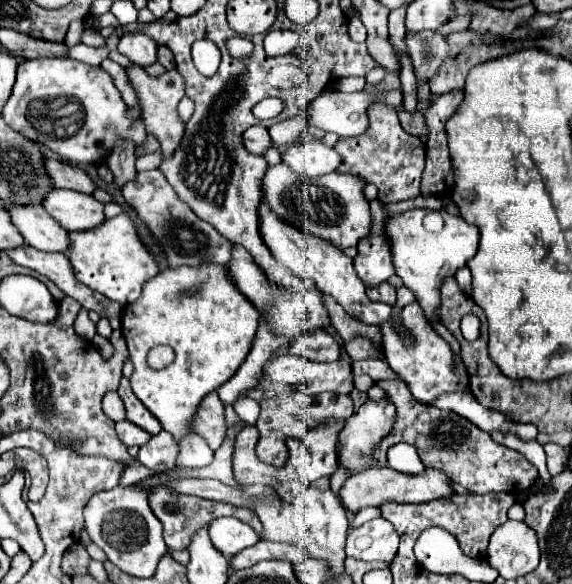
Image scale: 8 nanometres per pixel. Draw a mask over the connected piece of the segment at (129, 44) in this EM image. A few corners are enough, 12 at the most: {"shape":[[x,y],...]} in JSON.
{"shape":[[123,35],[119,53],[139,67],[157,61],[147,35]]}

